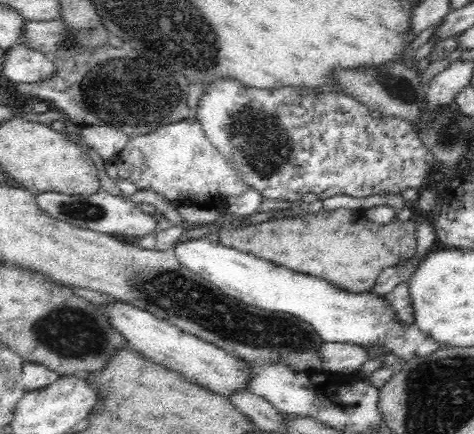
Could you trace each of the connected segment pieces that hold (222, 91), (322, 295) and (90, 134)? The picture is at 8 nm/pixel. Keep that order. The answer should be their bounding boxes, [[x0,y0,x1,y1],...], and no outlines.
[[194,78,428,200],[175,238,440,360],[81,127,129,163]]

